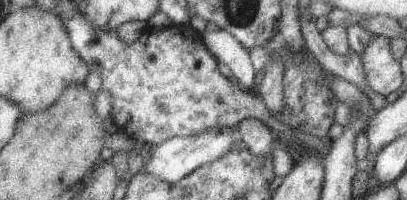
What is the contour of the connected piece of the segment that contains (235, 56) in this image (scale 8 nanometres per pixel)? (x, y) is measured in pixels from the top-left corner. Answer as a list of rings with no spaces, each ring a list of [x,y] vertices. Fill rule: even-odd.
[[[201,30],[204,46],[216,59],[230,70],[230,77],[244,89],[254,89],[255,70],[248,50],[226,31]]]

